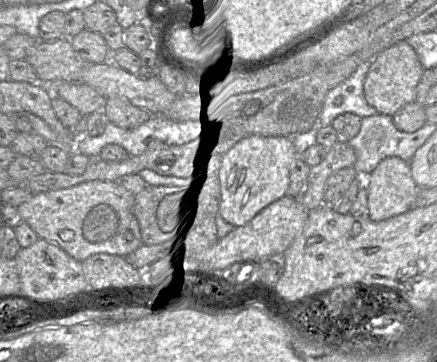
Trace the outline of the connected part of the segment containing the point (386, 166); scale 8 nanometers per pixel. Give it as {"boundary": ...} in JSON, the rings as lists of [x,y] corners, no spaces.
{"boundary":[[[388,157],[363,178],[368,192],[368,217],[382,221],[403,214],[414,207],[418,192],[409,163]]]}

